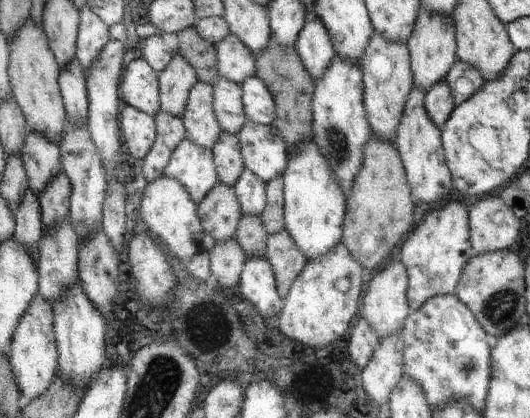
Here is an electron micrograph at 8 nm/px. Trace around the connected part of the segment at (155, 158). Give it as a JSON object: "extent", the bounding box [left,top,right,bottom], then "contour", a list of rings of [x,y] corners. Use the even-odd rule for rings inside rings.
{"extent":[143,110,188,181],"contour":[[[161,110],[156,116],[158,132],[151,152],[143,160],[143,174],[147,181],[164,175],[165,169],[172,160],[172,154],[188,137],[188,130],[181,117]]]}

